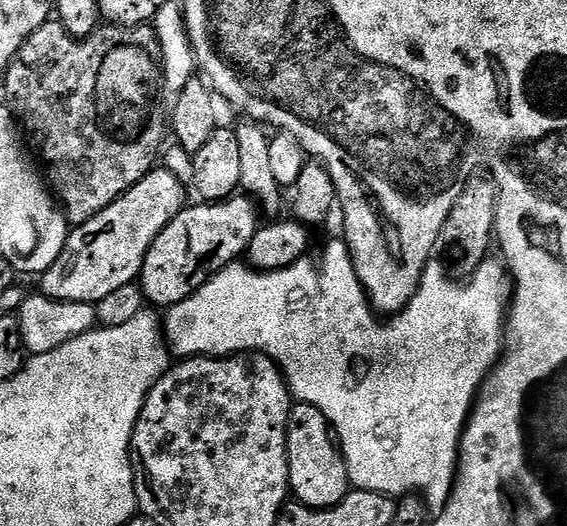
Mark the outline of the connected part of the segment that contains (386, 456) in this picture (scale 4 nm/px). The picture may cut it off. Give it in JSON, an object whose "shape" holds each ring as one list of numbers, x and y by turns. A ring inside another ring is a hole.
{"shape":[[342,238,331,240,324,246,323,253,319,256,319,265,315,265,311,258,304,258,293,262,293,266,285,266,272,272,256,272,243,262,228,264,210,280,204,282,189,298,166,309,162,325,167,346,179,358,192,356,222,358,243,353,269,357,283,373,292,397,300,404,317,406,317,410,325,414,325,418,331,424,334,435,337,437,337,443,343,453,343,461,347,463,347,473,356,489,365,492,381,492,392,498,399,498,404,494,421,494,422,499,432,509,439,510,446,504,447,497,451,495,451,486,455,483,459,441,463,439,463,429,467,427,477,393,483,387,483,381,490,376,492,368,501,359,501,353,505,347,505,321,509,316,509,301,513,296,513,281,502,259,483,260,474,274,466,277,462,282,456,279,442,263,439,264,428,263,419,284,415,287,414,294,411,295,410,302,390,318,383,319,377,315,366,290,361,286,357,278,357,270,353,266,347,249,347,241]]}

